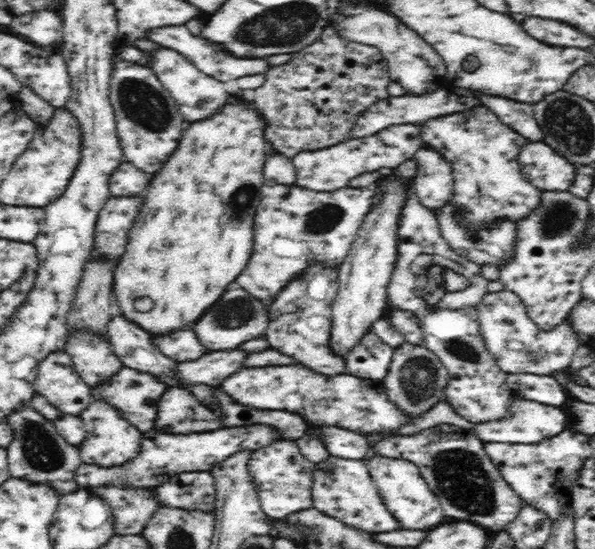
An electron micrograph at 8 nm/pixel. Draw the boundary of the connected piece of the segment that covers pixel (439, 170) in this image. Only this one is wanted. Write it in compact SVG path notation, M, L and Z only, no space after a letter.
M422 147L415 152L417 176L413 178L413 190L421 204L429 210L439 210L452 202L454 176L446 158L432 147Z

